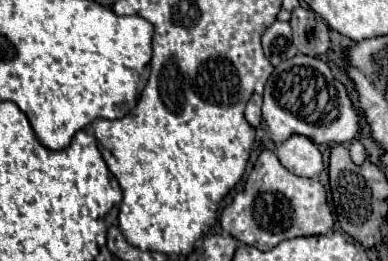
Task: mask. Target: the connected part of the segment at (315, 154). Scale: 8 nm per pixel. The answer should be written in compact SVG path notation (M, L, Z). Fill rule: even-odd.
M292 135L276 151L280 163L294 175L316 177L322 171L322 153L304 135Z

